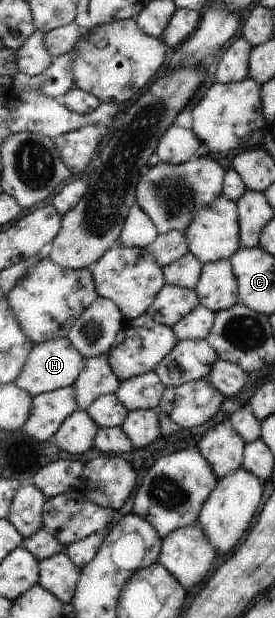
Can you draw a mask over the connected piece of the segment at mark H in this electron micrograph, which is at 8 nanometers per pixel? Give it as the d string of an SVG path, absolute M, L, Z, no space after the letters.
M69 337L38 344L29 358L23 374L17 379L16 383L32 393L34 397L56 391L61 387L74 387L84 371L86 361L86 358L79 352L79 349Z

